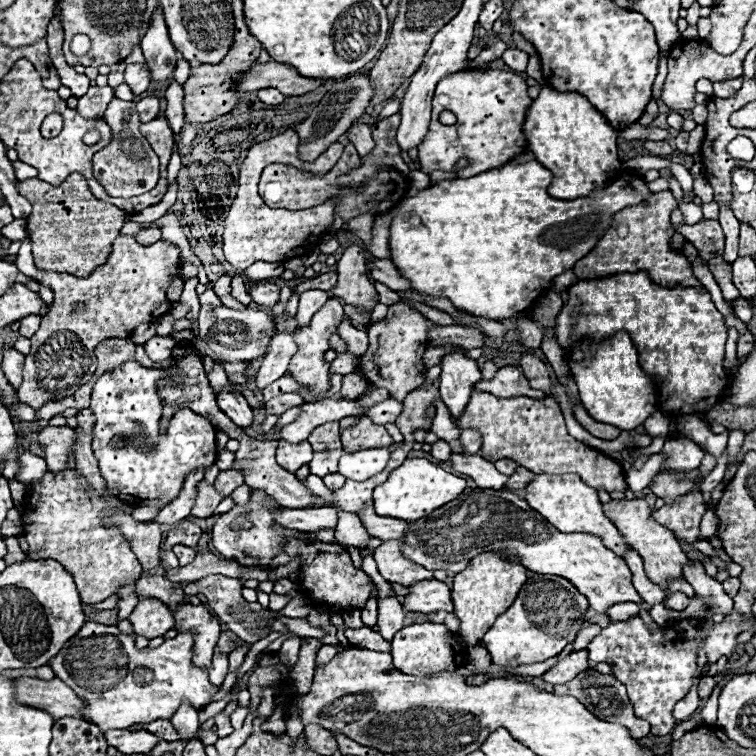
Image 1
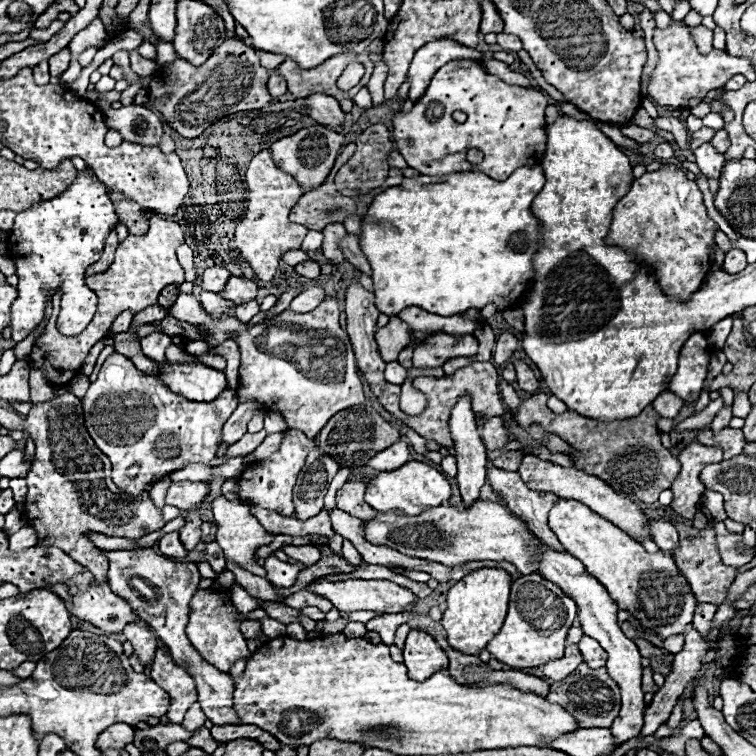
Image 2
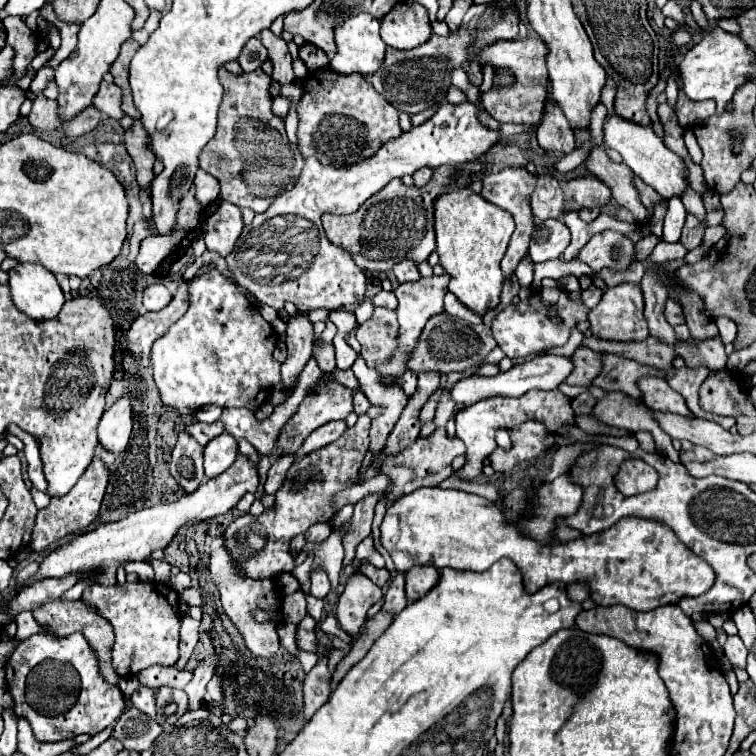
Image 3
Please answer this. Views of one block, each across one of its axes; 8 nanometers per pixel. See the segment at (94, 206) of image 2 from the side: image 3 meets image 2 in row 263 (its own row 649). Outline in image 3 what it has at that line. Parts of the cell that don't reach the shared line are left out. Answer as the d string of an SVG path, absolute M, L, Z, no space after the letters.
M80 632L66 638L34 634L22 640L12 652L10 662L6 662L6 688L12 694L14 712L28 718L34 736L46 742L58 742L78 734L94 736L112 726L126 708L122 690L104 678L98 654Z

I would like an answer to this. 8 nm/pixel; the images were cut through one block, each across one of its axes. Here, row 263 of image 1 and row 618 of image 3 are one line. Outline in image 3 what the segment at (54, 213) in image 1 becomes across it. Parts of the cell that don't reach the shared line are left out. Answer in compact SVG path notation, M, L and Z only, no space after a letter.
M50 600L48 604L44 604L42 608L34 610L34 618L38 620L40 626L50 628L56 636L68 636L72 632L82 632L86 636L86 640L90 642L90 646L96 650L98 658L100 658L100 666L102 666L102 674L106 676L108 682L118 684L118 674L114 674L114 666L110 664L110 648L114 646L114 628L110 628L106 618L100 618L98 612L94 612L94 608L90 608L90 604L86 604L84 600Z

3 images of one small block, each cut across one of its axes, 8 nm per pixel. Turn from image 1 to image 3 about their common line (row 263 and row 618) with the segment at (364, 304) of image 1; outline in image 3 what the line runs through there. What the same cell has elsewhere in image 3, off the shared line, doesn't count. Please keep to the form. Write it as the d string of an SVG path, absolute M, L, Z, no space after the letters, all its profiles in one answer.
M354 572L348 578L344 592L340 594L338 600L336 618L342 630L348 632L350 636L358 636L366 622L368 608L376 604L380 598L382 598L382 588L376 586L368 576Z

